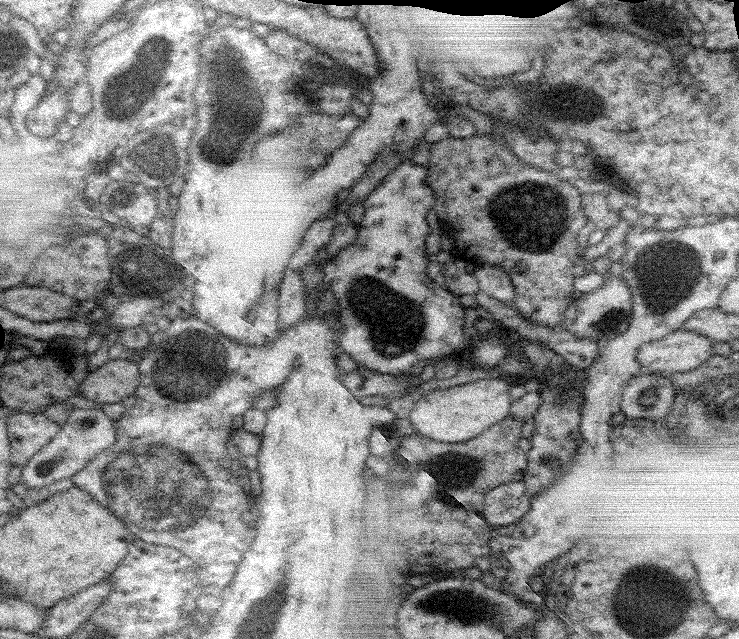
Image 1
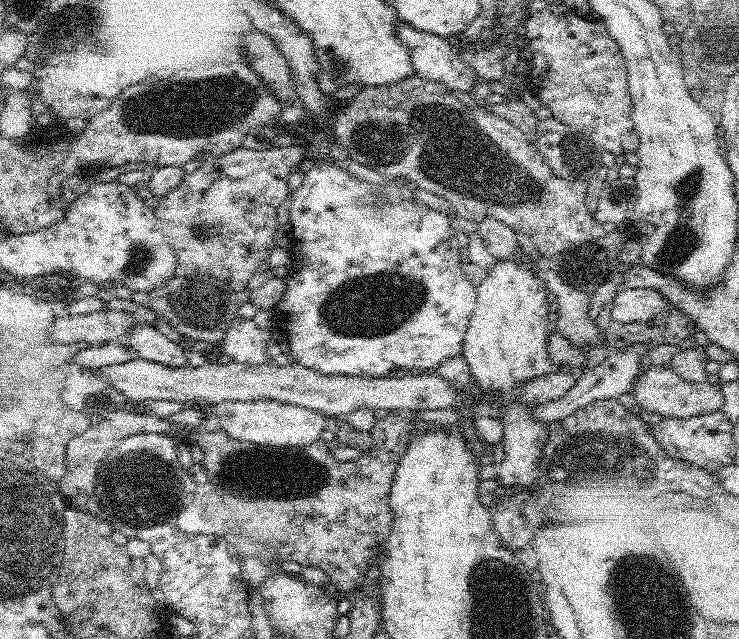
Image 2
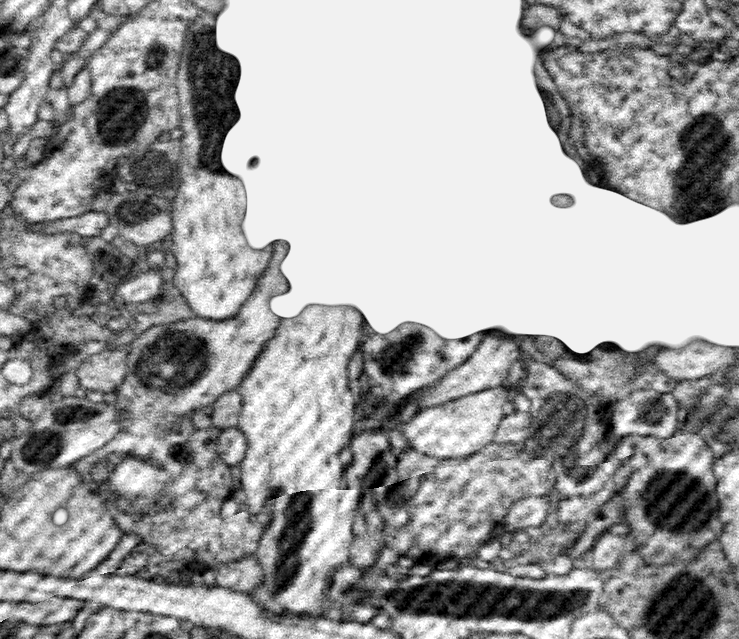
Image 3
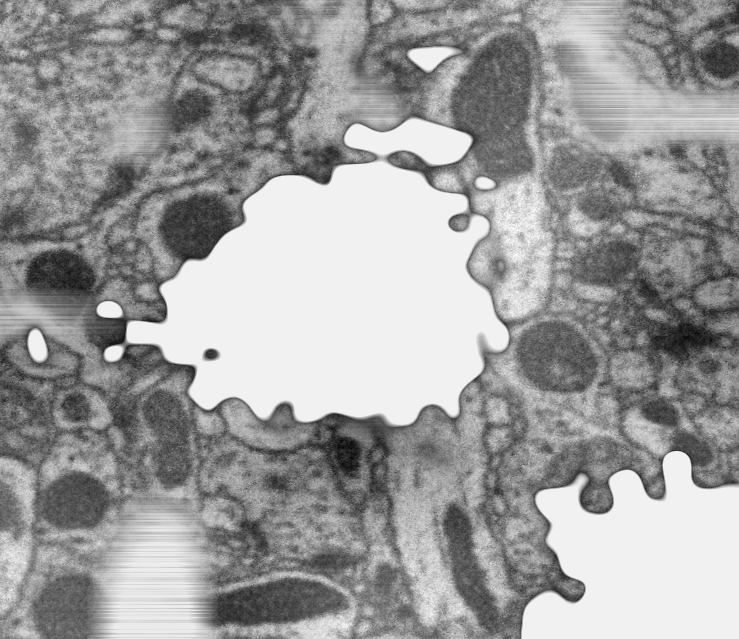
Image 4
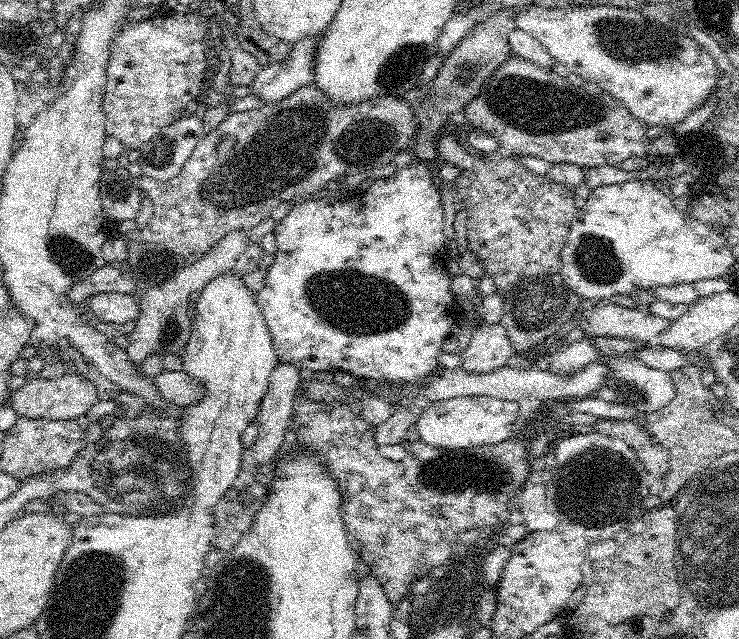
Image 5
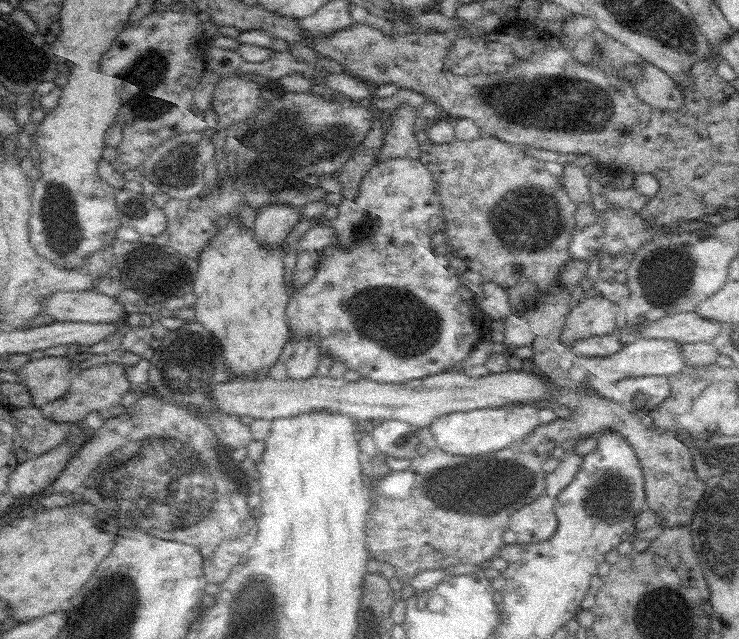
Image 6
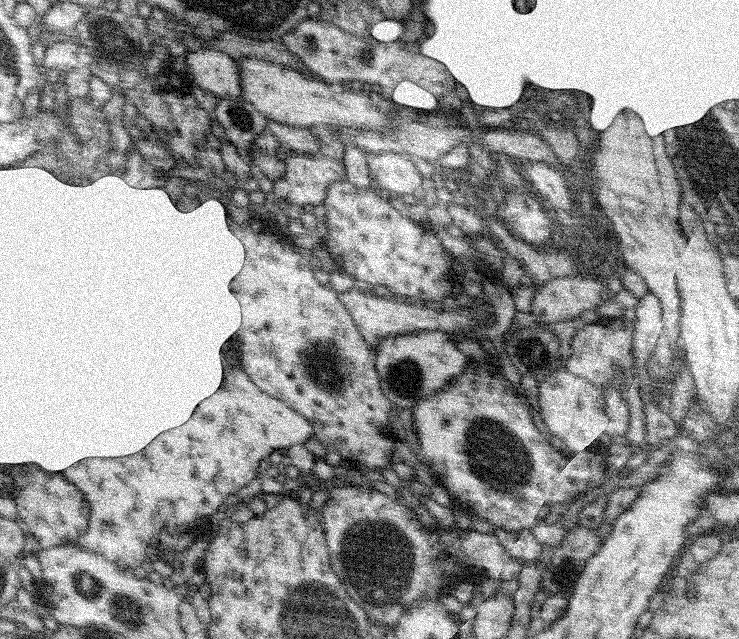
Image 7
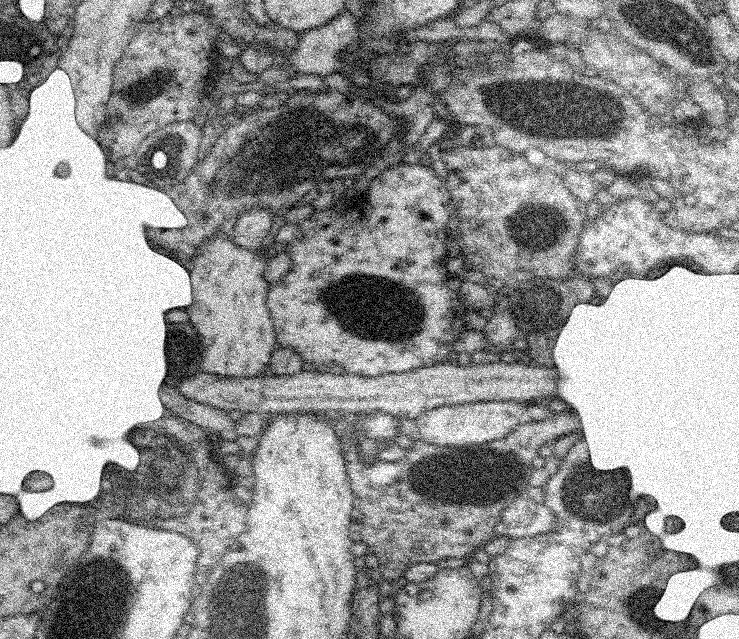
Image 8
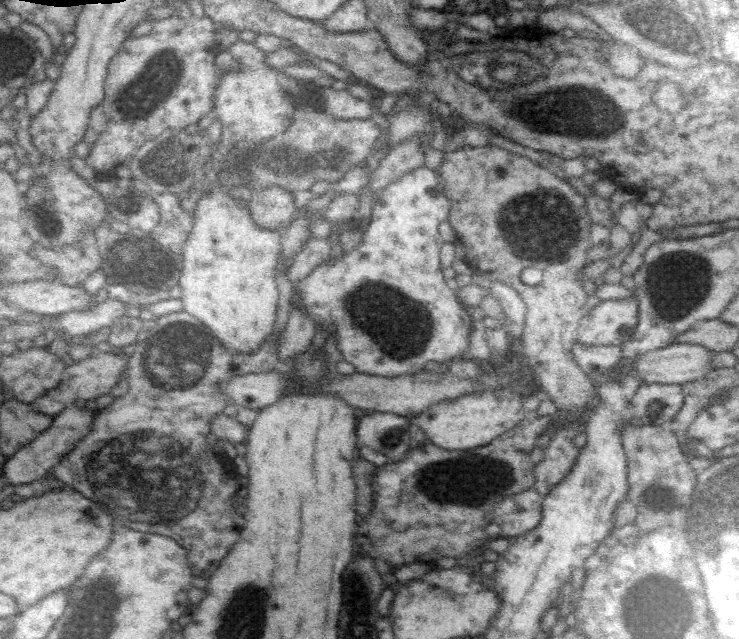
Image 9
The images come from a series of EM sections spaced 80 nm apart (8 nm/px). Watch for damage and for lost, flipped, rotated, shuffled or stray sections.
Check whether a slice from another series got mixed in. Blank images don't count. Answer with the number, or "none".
7

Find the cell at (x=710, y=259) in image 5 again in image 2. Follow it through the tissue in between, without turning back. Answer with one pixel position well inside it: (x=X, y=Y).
(x=109, y=236)

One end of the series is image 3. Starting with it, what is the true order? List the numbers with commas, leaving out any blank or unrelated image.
3, 4, 1, 9, 6, 8, 2, 5

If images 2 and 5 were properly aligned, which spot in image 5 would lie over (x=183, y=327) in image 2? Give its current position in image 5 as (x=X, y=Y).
(x=555, y=327)

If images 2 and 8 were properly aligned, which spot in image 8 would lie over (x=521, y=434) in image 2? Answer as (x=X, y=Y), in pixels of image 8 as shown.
(x=217, y=434)

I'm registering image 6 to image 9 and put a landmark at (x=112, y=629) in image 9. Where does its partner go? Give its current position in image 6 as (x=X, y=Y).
(x=124, y=636)

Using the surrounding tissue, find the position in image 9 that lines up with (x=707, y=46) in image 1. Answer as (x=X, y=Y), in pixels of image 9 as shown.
(x=718, y=55)

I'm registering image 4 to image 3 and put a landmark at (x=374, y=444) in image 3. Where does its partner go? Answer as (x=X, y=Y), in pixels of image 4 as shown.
(x=351, y=441)

